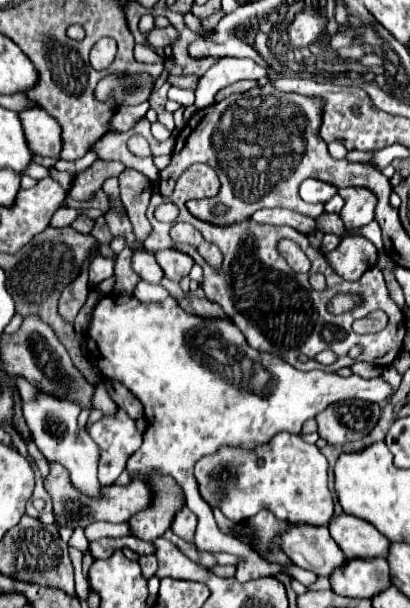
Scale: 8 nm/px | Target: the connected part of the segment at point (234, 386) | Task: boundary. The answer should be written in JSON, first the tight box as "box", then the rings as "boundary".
{"box":[86,294,392,582],"boundary":[[[112,294],[100,300],[100,304],[94,308],[90,328],[86,332],[86,348],[90,362],[108,378],[116,378],[122,382],[144,406],[148,430],[144,432],[144,444],[140,450],[128,460],[128,474],[134,480],[150,480],[152,474],[172,476],[180,488],[184,490],[184,496],[188,500],[188,508],[198,516],[198,528],[196,528],[196,548],[204,552],[230,552],[240,558],[236,566],[236,580],[248,582],[252,578],[260,576],[276,576],[278,564],[266,564],[260,562],[256,552],[248,550],[248,546],[240,544],[240,540],[234,540],[232,536],[226,536],[220,532],[210,504],[200,496],[196,478],[194,478],[194,464],[202,456],[216,454],[222,446],[232,448],[244,448],[252,452],[254,448],[266,444],[272,440],[278,432],[290,432],[300,434],[302,424],[310,418],[316,418],[322,410],[326,410],[330,404],[340,400],[370,400],[370,402],[384,402],[392,396],[390,384],[386,384],[382,378],[366,380],[362,376],[348,376],[342,378],[338,374],[328,374],[324,370],[296,370],[288,362],[280,358],[262,360],[262,352],[256,352],[248,346],[244,334],[226,320],[204,320],[198,316],[186,314],[180,304],[170,296],[168,300],[160,304],[140,304],[134,296],[126,294]]]}

